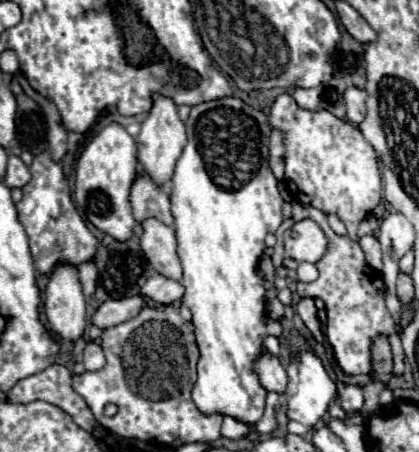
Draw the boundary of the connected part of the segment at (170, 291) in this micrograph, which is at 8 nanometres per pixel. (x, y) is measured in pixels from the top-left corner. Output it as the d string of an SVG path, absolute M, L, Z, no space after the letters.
M154 274L142 286L142 296L152 300L154 304L174 304L184 296L184 286L180 282Z

